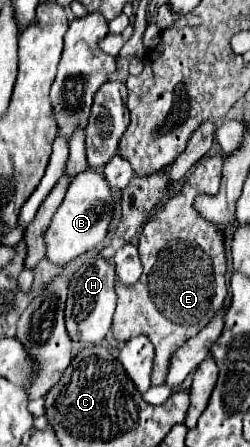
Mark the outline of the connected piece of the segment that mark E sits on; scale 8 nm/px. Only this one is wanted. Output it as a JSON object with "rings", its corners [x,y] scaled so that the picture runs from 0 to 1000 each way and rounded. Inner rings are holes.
{"rings":[[[856,347],[840,356],[808,356],[760,387],[752,405],[728,414],[712,432],[696,432],[648,463],[648,472],[600,490],[568,521],[560,521],[560,579],[576,593],[576,611],[560,629],[536,638],[536,647],[504,647],[480,633],[464,633],[472,655],[472,682],[448,714],[448,745],[472,763],[512,763],[544,749],[584,749],[616,781],[616,834],[608,834],[608,861],[664,857],[664,830],[680,821],[680,803],[696,799],[696,785],[728,776],[760,754],[776,754],[800,736],[816,736],[840,714],[896,687],[896,669],[912,664],[912,647],[900,613],[908,606],[904,555],[896,523],[848,499],[824,499],[768,463],[768,450],[792,432],[864,432],[888,405],[888,374],[896,356],[888,347]]]}

